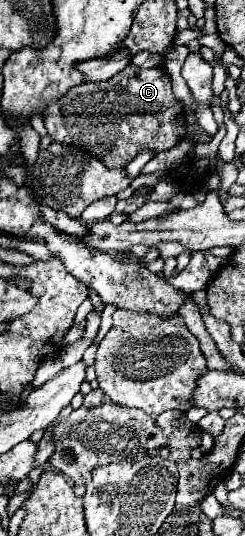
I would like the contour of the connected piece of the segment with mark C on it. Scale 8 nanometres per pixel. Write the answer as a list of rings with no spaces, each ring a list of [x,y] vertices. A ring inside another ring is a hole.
[[[133,63],[107,81],[89,83],[89,85],[83,83],[83,85],[71,87],[61,99],[57,99],[55,103],[49,103],[43,109],[43,123],[53,141],[81,147],[87,153],[101,159],[111,169],[123,169],[141,149],[157,149],[157,151],[171,149],[187,133],[185,109],[183,109],[183,103],[177,101],[171,91],[171,77],[161,67],[141,69],[141,67],[135,67]]]

